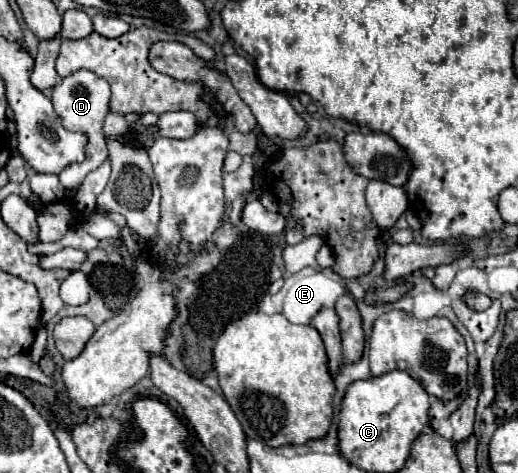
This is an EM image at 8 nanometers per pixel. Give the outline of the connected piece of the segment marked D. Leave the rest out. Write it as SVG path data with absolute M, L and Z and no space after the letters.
M78 69L72 75L64 77L62 83L58 83L56 87L52 87L52 103L54 103L54 111L58 113L58 117L62 119L64 127L68 127L70 131L84 131L88 135L88 147L86 147L86 161L82 165L76 167L68 167L68 171L62 171L60 183L66 189L74 189L76 185L80 185L84 181L84 177L94 171L96 167L100 167L104 163L104 159L108 157L108 149L106 149L106 139L102 133L102 123L104 123L104 115L108 113L108 101L110 101L110 85L100 79L96 73L88 71L88 69Z

